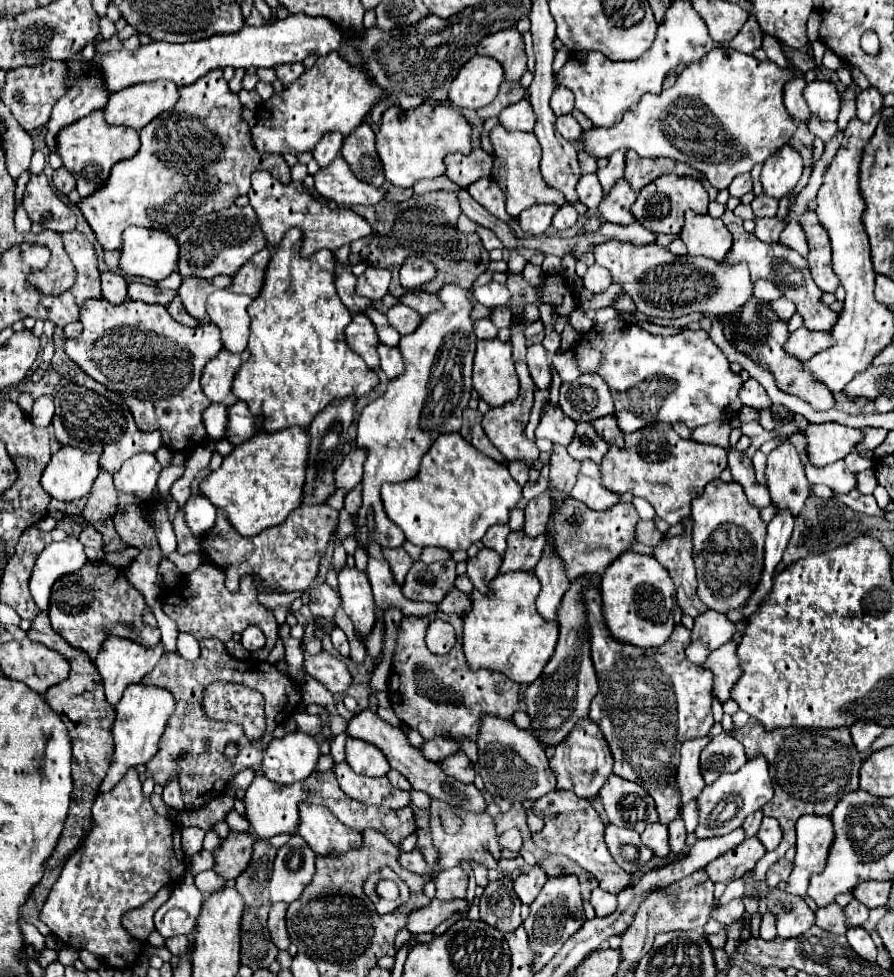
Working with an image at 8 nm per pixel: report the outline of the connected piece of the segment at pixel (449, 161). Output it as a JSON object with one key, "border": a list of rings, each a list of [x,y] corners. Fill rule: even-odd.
{"border":[[[473,148],[469,156],[465,156],[465,154],[449,154],[449,156],[445,158],[445,164],[447,164],[445,176],[447,176],[451,182],[467,188],[467,186],[473,184],[475,180],[491,176],[493,156],[487,154],[487,152],[481,150],[481,148]]]}

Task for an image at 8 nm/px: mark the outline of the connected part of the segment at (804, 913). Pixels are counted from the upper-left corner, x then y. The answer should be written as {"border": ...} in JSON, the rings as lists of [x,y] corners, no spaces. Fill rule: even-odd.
{"border":[[[777,888],[769,890],[767,908],[777,916],[777,934],[781,938],[797,938],[797,934],[815,924],[815,914],[803,898],[791,894],[777,896]]]}

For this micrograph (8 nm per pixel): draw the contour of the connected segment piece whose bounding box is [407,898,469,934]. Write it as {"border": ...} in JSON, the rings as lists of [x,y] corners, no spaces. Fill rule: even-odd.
{"border":[[[437,898],[431,900],[431,904],[423,910],[413,910],[409,920],[407,920],[407,930],[413,934],[423,934],[423,932],[433,932],[441,922],[449,920],[451,916],[461,916],[467,918],[469,914],[469,904],[467,900],[449,900],[441,902]]]}

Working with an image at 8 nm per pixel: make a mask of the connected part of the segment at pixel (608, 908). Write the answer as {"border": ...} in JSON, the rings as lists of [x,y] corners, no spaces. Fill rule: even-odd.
{"border":[[[595,888],[591,894],[591,904],[593,904],[597,916],[607,916],[617,908],[617,896],[605,894],[601,888]]]}

